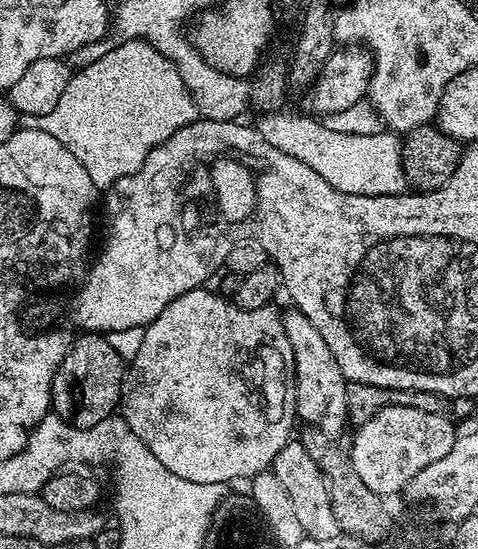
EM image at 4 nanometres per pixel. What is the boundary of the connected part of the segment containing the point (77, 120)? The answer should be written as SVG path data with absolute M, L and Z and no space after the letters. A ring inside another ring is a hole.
M139 39L118 46L85 69L73 71L62 98L58 98L54 110L39 121L38 127L46 130L46 134L54 134L54 138L58 138L58 142L62 142L62 146L82 162L97 190L108 190L122 178L137 172L142 162L146 162L150 150L197 118L194 98L183 85L178 70L154 46Z

